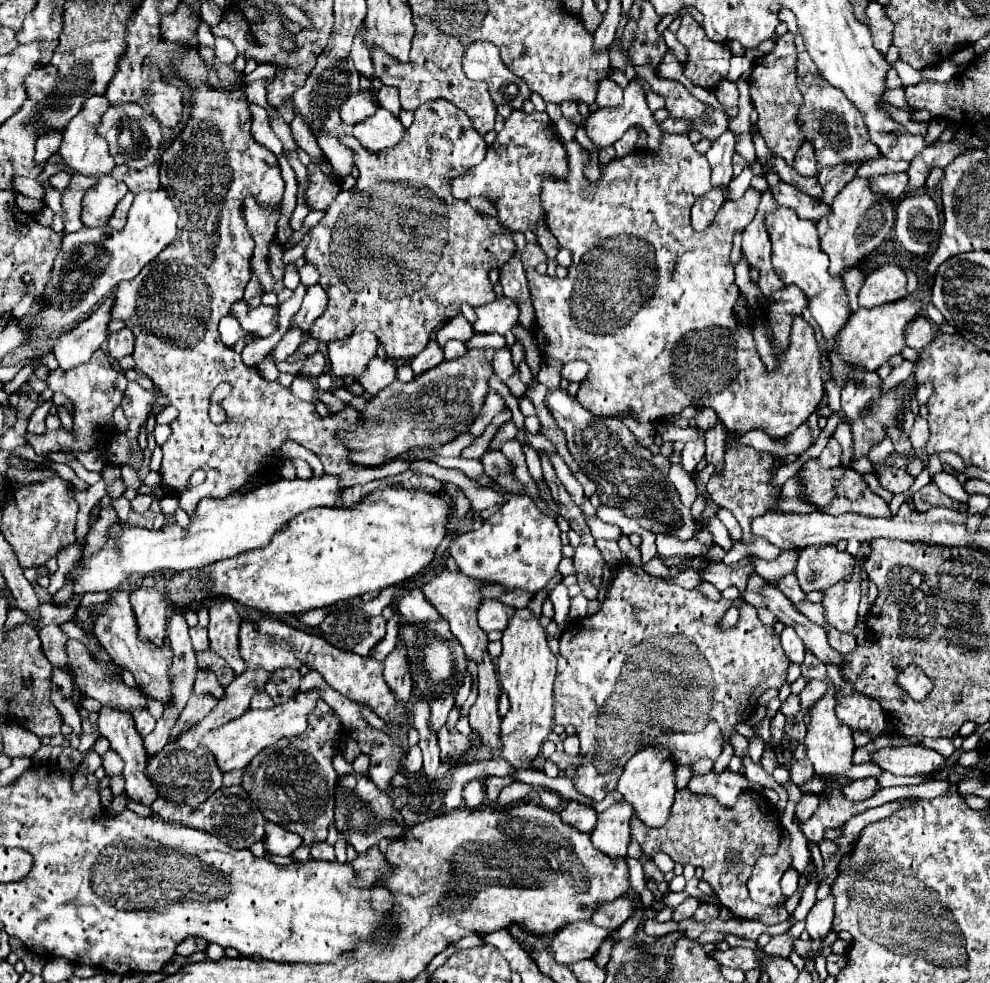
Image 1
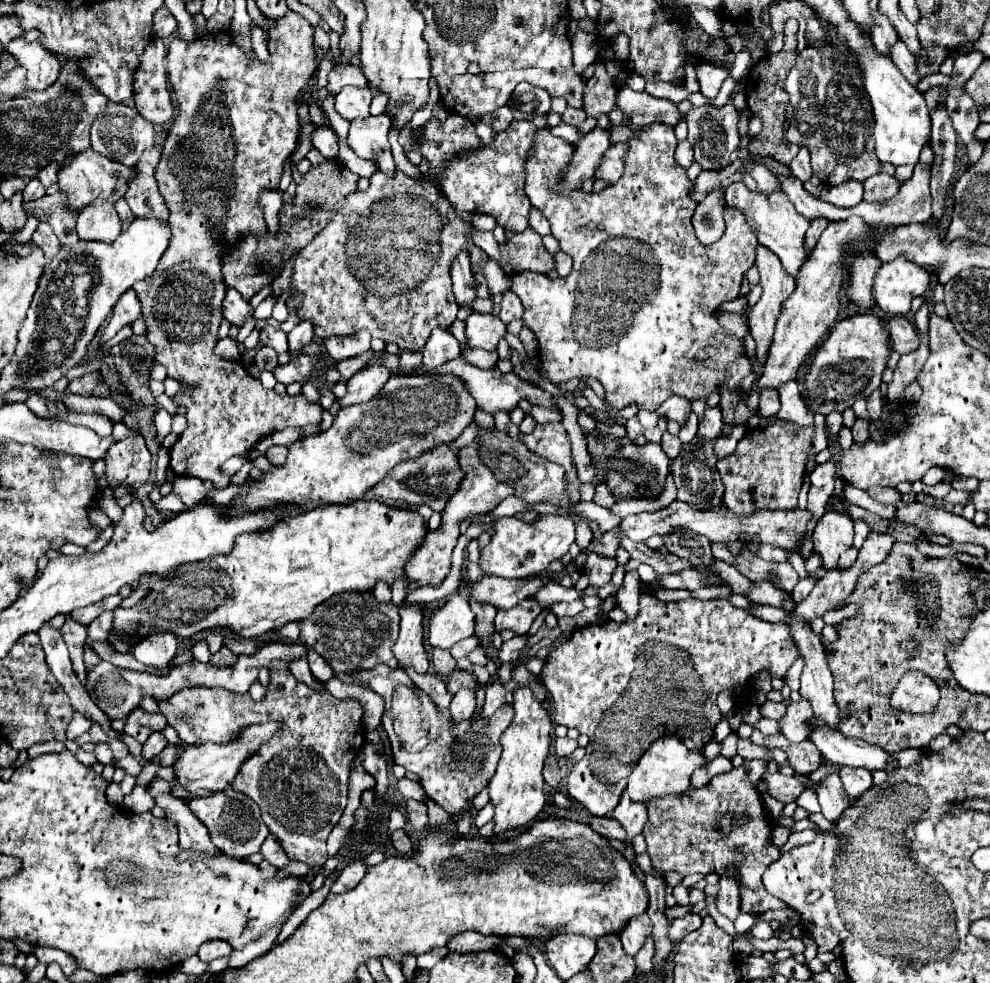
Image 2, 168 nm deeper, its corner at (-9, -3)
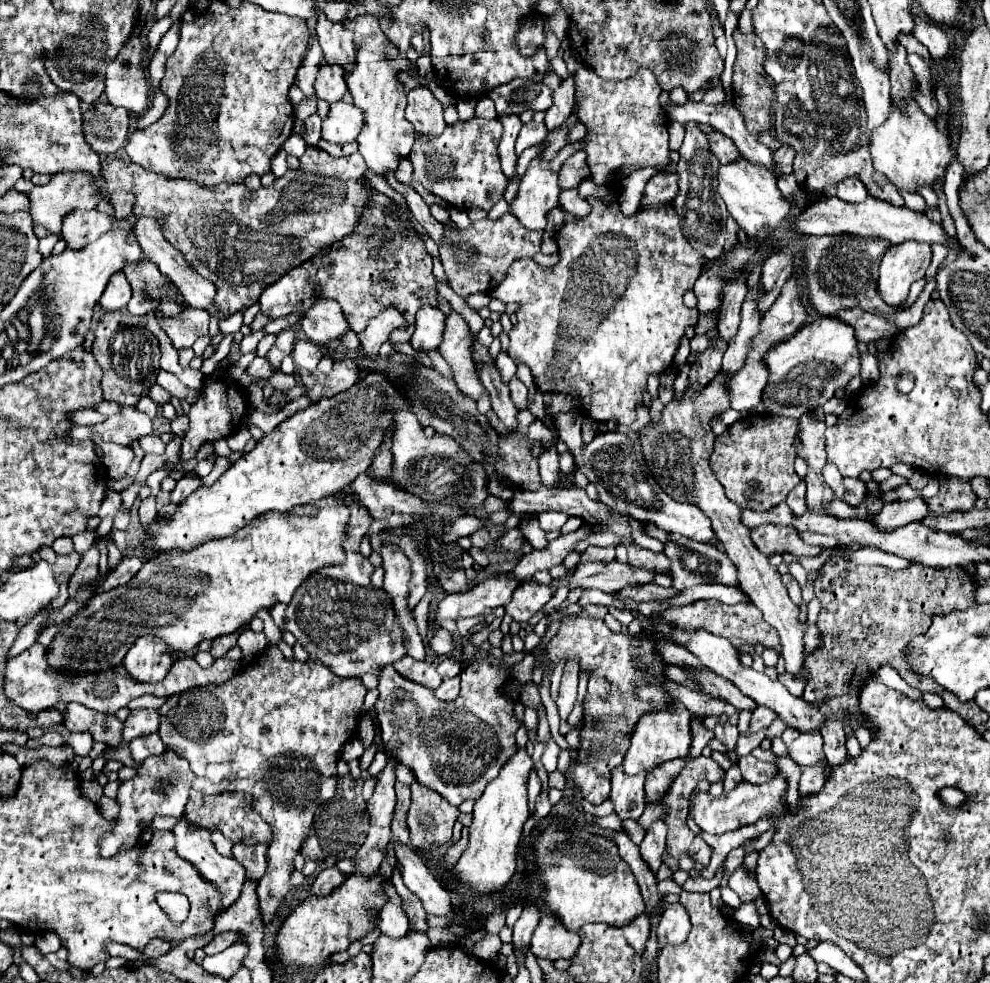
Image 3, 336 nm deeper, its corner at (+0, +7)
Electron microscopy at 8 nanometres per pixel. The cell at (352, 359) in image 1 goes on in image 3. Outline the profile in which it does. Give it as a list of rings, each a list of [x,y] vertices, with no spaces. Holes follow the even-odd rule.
[[[317,300],[317,304],[301,320],[301,328],[315,344],[339,342],[351,328],[335,300]]]

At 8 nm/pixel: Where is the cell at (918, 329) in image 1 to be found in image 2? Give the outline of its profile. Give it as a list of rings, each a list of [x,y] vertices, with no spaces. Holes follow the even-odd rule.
[[[892,316],[886,320],[886,330],[890,334],[892,350],[898,354],[908,354],[918,348],[918,336],[914,324],[910,324],[904,316]]]

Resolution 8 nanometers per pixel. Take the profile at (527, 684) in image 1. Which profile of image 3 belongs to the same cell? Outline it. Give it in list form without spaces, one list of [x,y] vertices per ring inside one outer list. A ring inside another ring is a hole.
[[[517,748],[517,752],[503,764],[499,776],[485,788],[485,792],[475,800],[473,824],[469,826],[469,846],[455,864],[453,880],[461,882],[465,890],[493,894],[503,890],[503,886],[515,874],[517,844],[523,832],[523,824],[529,820],[529,798],[527,798],[527,778],[533,762],[527,748]]]

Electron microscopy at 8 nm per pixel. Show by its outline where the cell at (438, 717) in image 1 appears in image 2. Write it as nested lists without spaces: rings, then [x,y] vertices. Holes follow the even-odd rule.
[[[454,670],[450,676],[448,676],[448,690],[452,694],[456,694],[460,688],[478,688],[474,676],[466,670]]]

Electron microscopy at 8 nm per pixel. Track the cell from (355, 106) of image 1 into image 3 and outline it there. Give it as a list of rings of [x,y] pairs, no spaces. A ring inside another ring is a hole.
[[[337,64],[319,68],[317,80],[315,80],[315,92],[321,100],[327,100],[329,104],[343,100],[343,96],[349,92],[343,78],[343,68]]]

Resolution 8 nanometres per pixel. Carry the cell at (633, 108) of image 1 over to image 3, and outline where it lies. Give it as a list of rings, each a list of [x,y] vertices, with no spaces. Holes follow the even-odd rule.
[[[543,158],[531,160],[519,184],[519,194],[511,204],[511,212],[529,230],[545,230],[545,214],[559,206],[559,172]]]

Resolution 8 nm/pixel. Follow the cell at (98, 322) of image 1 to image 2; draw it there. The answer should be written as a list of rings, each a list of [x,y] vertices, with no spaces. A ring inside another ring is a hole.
[[[128,290],[126,294],[122,294],[122,298],[116,302],[114,310],[112,310],[112,316],[108,320],[108,326],[104,330],[104,336],[102,340],[108,342],[110,338],[116,336],[116,332],[120,328],[124,328],[126,324],[132,324],[136,318],[140,318],[140,302],[134,294],[134,290]]]

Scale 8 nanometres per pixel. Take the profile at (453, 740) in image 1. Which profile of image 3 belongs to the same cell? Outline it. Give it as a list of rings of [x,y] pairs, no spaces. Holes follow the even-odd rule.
[[[455,676],[455,678],[445,678],[443,684],[435,690],[435,696],[437,696],[439,700],[443,700],[443,702],[451,702],[451,700],[457,698],[459,690],[461,690],[461,686],[459,686],[459,676]]]

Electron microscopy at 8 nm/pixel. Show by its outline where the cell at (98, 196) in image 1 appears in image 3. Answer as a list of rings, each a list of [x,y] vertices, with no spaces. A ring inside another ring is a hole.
[[[73,210],[63,220],[63,238],[69,248],[85,248],[111,230],[111,218],[97,210]]]

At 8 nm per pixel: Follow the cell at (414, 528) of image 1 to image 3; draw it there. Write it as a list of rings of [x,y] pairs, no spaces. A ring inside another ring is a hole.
[[[301,504],[289,512],[273,510],[253,518],[233,536],[209,540],[191,550],[171,550],[157,554],[155,558],[147,560],[137,576],[133,576],[125,586],[95,594],[89,604],[77,616],[73,616],[69,626],[65,626],[49,646],[49,664],[61,670],[95,672],[121,664],[131,644],[145,634],[159,636],[165,640],[169,650],[185,654],[203,640],[215,640],[217,636],[233,634],[239,628],[245,628],[259,610],[269,610],[279,602],[289,604],[295,590],[313,572],[345,562],[343,542],[347,540],[351,520],[349,512],[351,508],[347,504],[325,508],[315,504]]]

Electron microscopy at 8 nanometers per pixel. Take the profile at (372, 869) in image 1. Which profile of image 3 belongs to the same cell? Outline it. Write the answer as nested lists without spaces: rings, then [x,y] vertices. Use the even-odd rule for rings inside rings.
[[[337,866],[325,868],[323,872],[317,874],[317,878],[313,882],[313,894],[325,896],[325,892],[331,892],[333,888],[339,888],[343,880],[345,880],[345,874]]]

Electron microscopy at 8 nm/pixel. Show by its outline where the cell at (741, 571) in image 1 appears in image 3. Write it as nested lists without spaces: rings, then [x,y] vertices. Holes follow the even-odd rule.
[[[629,548],[627,550],[629,552],[629,556],[627,556],[627,560],[629,560],[629,564],[631,566],[635,566],[635,568],[645,568],[645,570],[649,570],[649,572],[661,572],[661,570],[671,570],[671,564],[669,564],[669,560],[663,556],[663,554],[657,554],[657,552],[651,552],[651,550],[645,550],[645,548]]]

